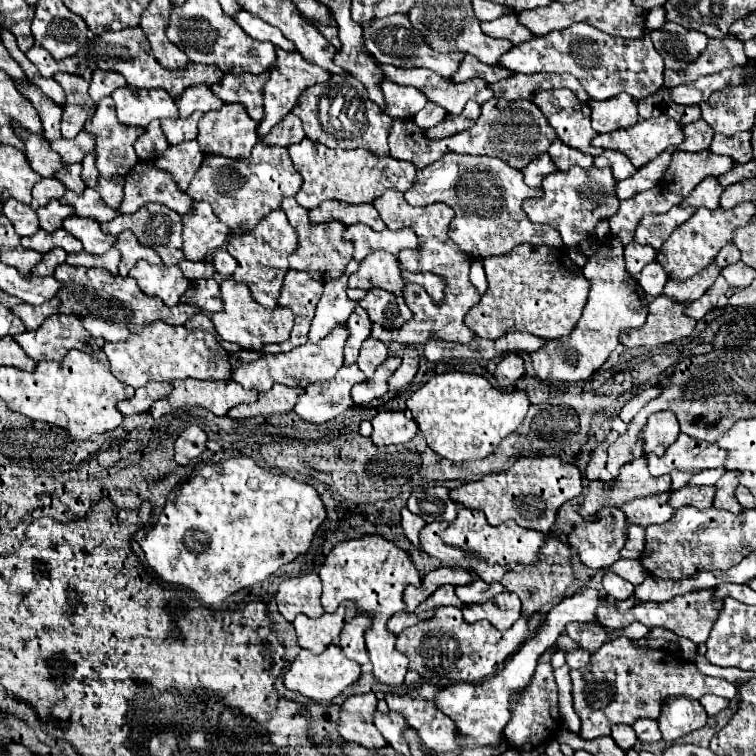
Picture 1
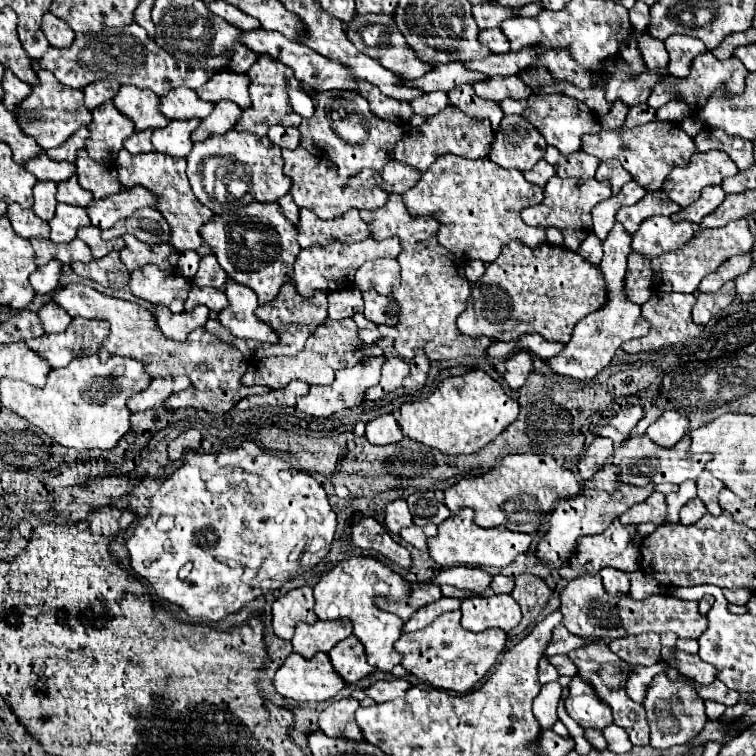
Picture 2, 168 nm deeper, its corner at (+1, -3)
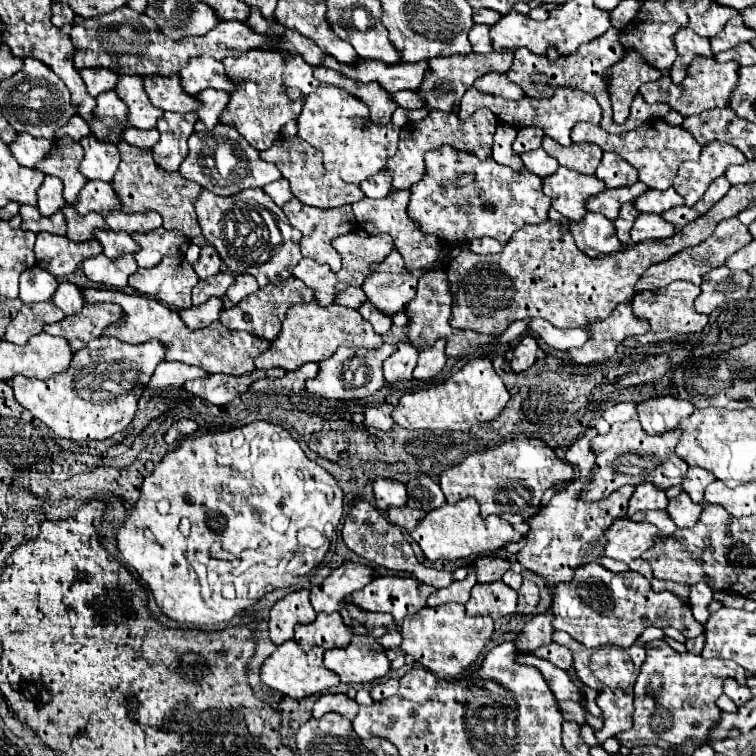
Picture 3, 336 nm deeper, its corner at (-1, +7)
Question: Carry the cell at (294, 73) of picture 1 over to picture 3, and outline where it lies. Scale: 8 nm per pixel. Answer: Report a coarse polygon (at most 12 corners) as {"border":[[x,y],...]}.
{"border":[[301,54],[225,58],[235,94],[221,124],[267,150],[320,84]]}

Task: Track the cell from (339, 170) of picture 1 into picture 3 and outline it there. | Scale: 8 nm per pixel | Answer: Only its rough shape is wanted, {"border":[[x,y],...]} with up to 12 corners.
{"border":[[299,136],[277,138],[261,158],[317,208],[365,198],[359,184],[329,174]]}

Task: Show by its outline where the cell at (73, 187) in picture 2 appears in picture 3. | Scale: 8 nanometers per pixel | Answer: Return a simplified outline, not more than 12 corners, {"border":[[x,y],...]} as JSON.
{"border":[[69,137],[55,139],[43,174],[61,178],[67,204],[87,184],[79,174],[84,151]]}

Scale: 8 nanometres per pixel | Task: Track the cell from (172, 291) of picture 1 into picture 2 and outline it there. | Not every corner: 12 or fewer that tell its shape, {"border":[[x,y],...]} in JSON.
{"border":[[173,270],[131,272],[131,292],[183,312],[191,282]]}

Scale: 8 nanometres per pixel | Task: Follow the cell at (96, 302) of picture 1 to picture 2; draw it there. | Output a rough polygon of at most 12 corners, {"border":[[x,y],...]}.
{"border":[[155,306],[153,316],[171,340],[185,340],[193,328],[205,326],[209,308],[173,314]]}

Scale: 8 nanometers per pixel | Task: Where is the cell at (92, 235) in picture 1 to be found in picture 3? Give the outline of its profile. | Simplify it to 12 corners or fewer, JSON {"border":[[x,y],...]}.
{"border":[[95,230],[107,258],[135,252],[137,242],[123,232]]}

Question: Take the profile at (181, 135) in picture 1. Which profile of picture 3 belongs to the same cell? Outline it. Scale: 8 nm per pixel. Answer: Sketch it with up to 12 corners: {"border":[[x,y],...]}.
{"border":[[165,112],[153,158],[177,170],[187,156],[197,112]]}

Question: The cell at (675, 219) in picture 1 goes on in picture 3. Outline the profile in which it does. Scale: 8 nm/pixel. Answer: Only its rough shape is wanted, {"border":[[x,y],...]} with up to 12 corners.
{"border":[[639,214],[631,228],[633,242],[667,238],[675,226],[659,214]]}

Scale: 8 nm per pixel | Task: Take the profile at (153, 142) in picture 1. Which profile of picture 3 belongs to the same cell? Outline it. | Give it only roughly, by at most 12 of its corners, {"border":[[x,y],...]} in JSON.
{"border":[[129,126],[123,140],[137,148],[153,148],[159,130],[139,130]]}

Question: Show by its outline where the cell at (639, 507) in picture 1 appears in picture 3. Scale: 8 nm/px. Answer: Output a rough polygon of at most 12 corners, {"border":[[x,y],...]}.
{"border":[[651,482],[637,486],[627,516],[667,508],[669,498]]}

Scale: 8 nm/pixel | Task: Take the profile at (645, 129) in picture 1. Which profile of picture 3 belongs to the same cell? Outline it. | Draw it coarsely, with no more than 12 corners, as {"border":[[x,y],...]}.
{"border":[[663,118],[625,134],[579,122],[573,142],[593,142],[633,164],[649,188],[667,190],[701,146]]}

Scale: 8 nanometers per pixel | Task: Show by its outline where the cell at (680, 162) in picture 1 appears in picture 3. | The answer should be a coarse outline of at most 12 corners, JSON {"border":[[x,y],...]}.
{"border":[[709,142],[679,166],[673,188],[693,206],[747,158],[731,144]]}

